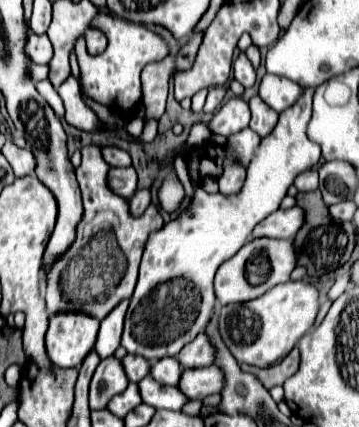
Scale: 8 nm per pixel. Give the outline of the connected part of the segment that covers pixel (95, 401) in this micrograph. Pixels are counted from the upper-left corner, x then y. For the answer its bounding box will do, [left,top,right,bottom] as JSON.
[89,359,127,409]

